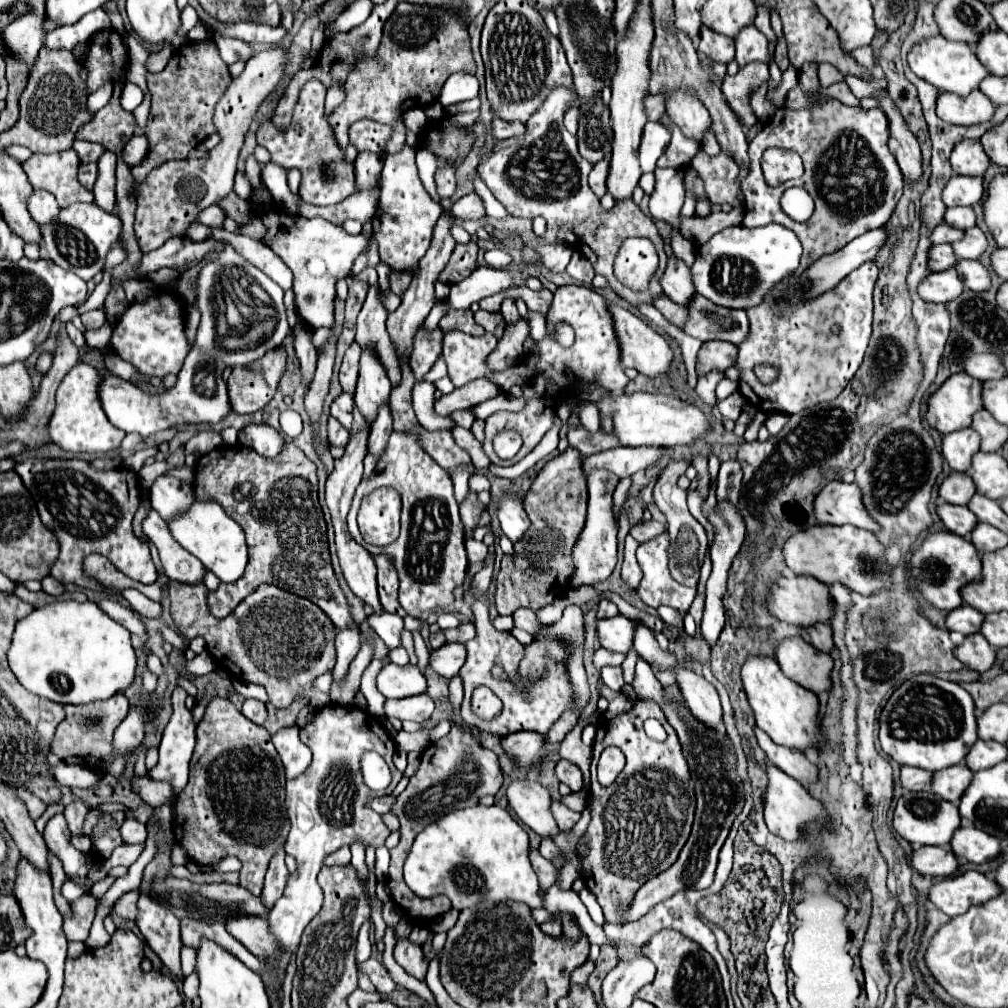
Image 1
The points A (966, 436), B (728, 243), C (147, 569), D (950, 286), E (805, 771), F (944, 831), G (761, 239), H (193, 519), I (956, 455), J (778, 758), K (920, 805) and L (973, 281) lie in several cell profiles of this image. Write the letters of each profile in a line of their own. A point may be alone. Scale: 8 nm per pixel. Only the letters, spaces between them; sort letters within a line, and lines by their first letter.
A I
B G
C
D
E J
F K
H
L

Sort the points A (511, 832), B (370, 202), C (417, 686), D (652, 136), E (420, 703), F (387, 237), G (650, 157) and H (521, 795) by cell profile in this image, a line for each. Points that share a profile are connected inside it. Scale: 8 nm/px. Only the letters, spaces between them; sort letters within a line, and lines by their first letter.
A
B
C
D G
E
F
H

